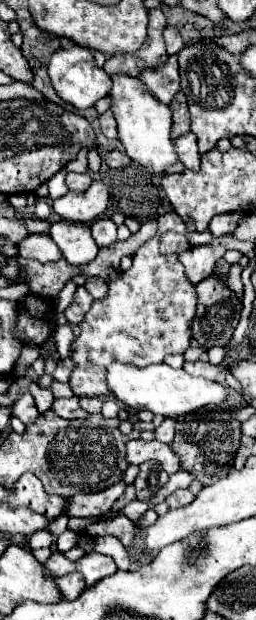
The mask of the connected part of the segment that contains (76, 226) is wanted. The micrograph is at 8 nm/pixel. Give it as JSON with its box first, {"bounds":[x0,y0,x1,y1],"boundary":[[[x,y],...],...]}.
{"bounds":[50,221,98,265],"boundary":[[[56,221],[50,229],[50,237],[70,265],[86,265],[98,255],[98,245],[90,235],[90,227],[84,223]]]}

